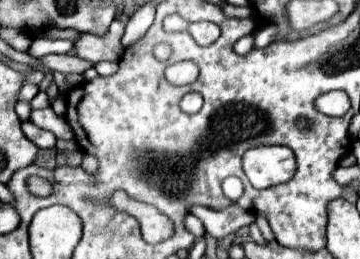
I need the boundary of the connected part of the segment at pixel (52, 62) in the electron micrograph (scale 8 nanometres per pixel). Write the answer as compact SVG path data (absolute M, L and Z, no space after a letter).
M49 54L35 59L37 66L43 66L51 72L64 74L83 73L93 67L91 63L69 54Z

